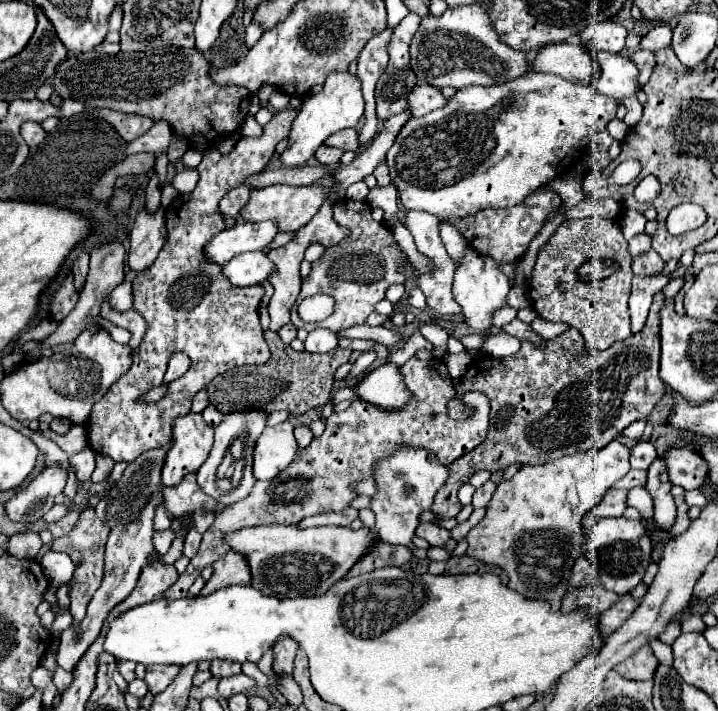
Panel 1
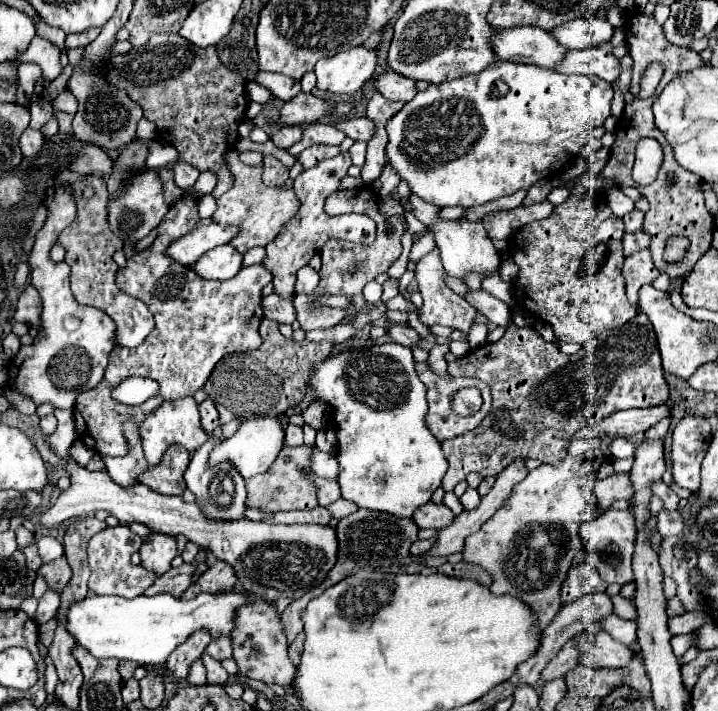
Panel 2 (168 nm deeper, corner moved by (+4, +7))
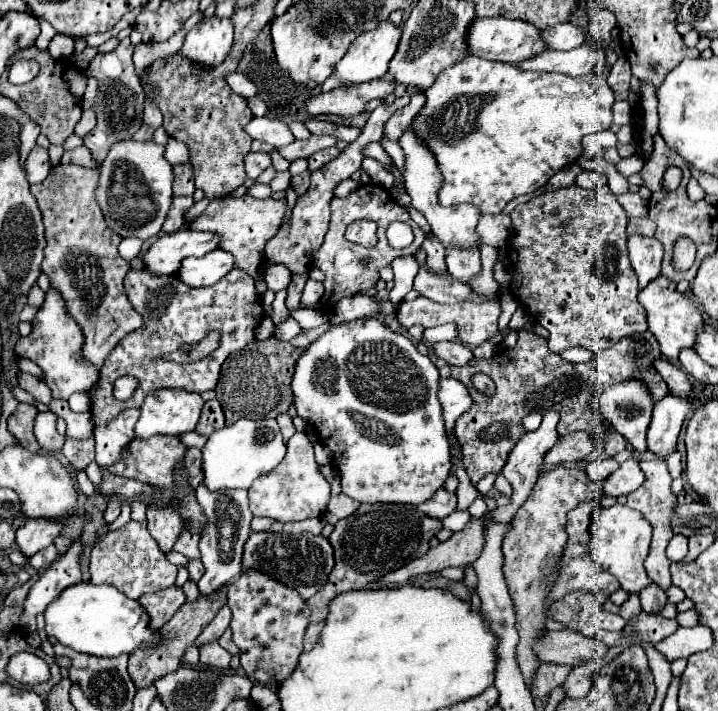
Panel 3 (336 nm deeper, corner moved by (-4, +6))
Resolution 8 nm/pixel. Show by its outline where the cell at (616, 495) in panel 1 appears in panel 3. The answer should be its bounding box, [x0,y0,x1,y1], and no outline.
[604,459,644,497]

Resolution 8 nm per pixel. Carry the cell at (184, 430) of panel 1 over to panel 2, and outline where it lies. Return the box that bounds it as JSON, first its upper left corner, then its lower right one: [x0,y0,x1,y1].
[140,398,208,466]

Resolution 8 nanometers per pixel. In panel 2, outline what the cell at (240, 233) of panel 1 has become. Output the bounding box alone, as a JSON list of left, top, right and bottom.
[168,222,238,266]

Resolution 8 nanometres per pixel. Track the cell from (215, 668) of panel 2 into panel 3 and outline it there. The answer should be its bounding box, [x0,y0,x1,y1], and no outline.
[200,641,230,669]

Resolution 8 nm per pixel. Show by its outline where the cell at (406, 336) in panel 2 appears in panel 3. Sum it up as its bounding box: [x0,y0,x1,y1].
[432,341,474,365]

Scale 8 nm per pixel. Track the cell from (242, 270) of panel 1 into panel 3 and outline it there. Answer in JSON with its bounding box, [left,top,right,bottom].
[176,249,234,289]

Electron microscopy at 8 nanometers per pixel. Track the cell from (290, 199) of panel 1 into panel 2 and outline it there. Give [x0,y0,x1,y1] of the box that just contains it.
[212,148,300,254]

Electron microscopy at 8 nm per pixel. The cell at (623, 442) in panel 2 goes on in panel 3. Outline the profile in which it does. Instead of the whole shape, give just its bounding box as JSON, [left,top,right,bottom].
[604,431,626,457]

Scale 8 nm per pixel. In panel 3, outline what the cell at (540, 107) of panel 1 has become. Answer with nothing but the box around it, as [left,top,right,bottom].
[412,55,614,215]

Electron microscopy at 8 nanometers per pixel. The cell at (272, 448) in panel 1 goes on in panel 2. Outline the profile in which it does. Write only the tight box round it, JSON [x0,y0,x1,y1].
[210,416,284,478]

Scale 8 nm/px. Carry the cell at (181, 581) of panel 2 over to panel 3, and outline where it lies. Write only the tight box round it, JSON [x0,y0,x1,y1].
[138,587,186,629]

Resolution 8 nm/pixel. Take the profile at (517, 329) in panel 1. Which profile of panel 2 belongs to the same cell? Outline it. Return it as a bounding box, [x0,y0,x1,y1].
[466,290,512,328]

